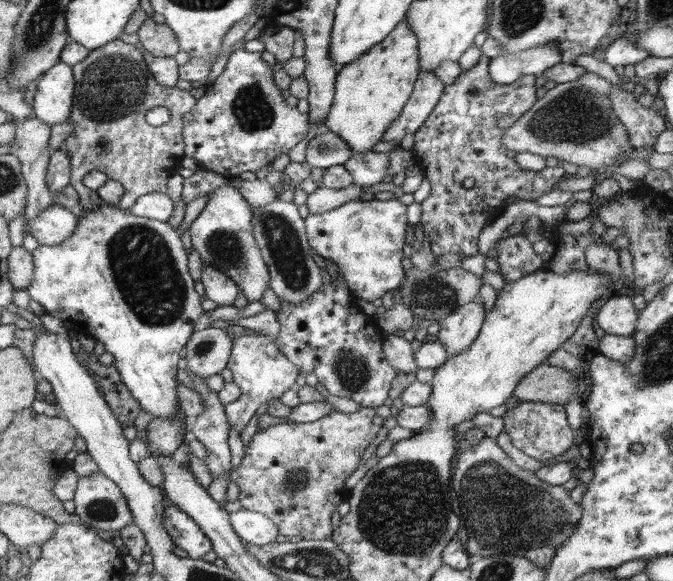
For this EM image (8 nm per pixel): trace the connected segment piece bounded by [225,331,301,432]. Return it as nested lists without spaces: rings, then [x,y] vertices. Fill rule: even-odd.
[[[249,334],[234,339],[227,367],[232,371],[234,384],[240,387],[239,399],[225,406],[230,426],[241,430],[250,422],[256,410],[271,399],[279,399],[288,389],[296,387],[296,378],[301,370],[296,366],[274,342],[272,336]]]

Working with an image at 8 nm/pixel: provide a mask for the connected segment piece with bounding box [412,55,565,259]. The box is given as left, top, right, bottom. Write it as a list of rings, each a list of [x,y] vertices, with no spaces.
[[[483,55],[474,68],[462,70],[453,84],[445,85],[441,101],[435,106],[429,120],[420,130],[416,130],[412,154],[423,176],[432,186],[430,195],[420,204],[420,224],[424,227],[435,256],[457,254],[463,259],[478,254],[478,237],[482,229],[491,223],[508,197],[518,195],[520,199],[536,201],[554,188],[554,182],[564,178],[562,166],[546,167],[539,171],[522,169],[515,160],[515,154],[503,142],[502,135],[529,113],[536,100],[539,100],[534,80],[536,78],[525,76],[514,83],[500,85],[490,76],[490,59]]]

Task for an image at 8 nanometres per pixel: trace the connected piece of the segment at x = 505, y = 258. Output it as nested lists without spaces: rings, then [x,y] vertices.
[[[522,233],[508,236],[499,247],[498,266],[507,282],[520,280],[523,276],[541,269],[544,259],[536,254],[533,244]]]

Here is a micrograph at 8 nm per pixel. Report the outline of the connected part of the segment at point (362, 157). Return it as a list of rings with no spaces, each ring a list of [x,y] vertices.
[[[367,151],[353,154],[344,164],[353,176],[352,182],[370,187],[383,182],[389,165],[389,153]]]

